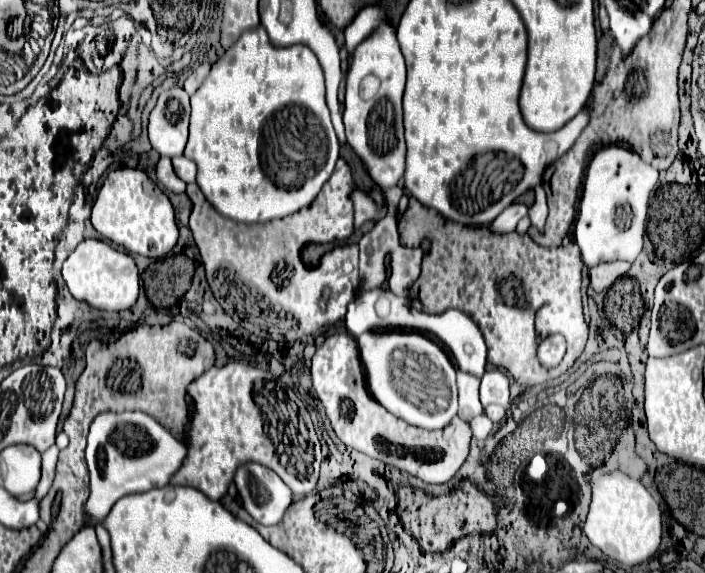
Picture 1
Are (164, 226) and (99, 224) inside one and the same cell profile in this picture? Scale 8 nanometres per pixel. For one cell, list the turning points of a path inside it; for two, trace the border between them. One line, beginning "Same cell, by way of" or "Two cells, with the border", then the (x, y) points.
Same cell, by way of (159, 232), (143, 230)

